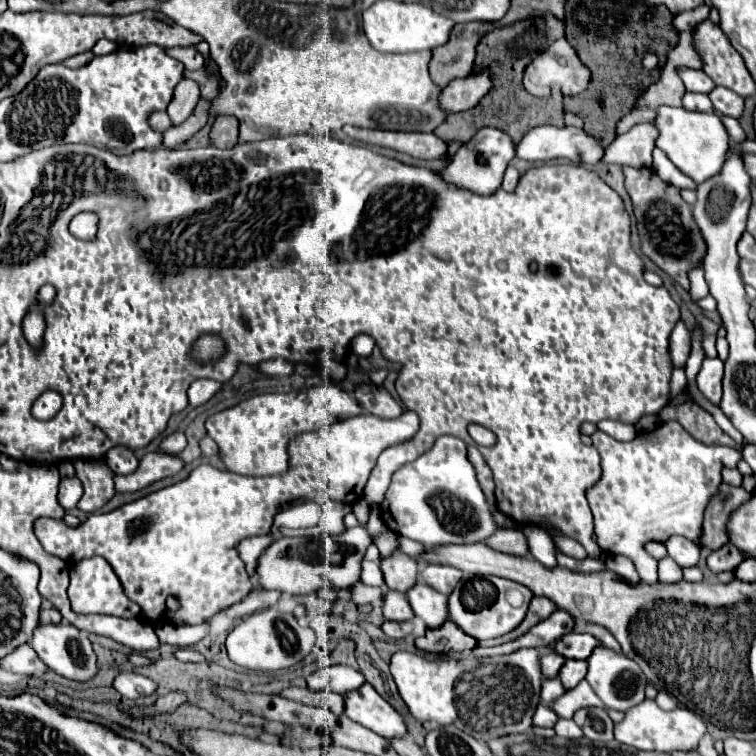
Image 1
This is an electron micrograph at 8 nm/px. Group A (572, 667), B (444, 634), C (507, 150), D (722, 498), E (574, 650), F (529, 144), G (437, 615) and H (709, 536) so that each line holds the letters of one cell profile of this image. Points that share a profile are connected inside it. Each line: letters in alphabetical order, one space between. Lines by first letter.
A
B
C
D H
E
F
G

